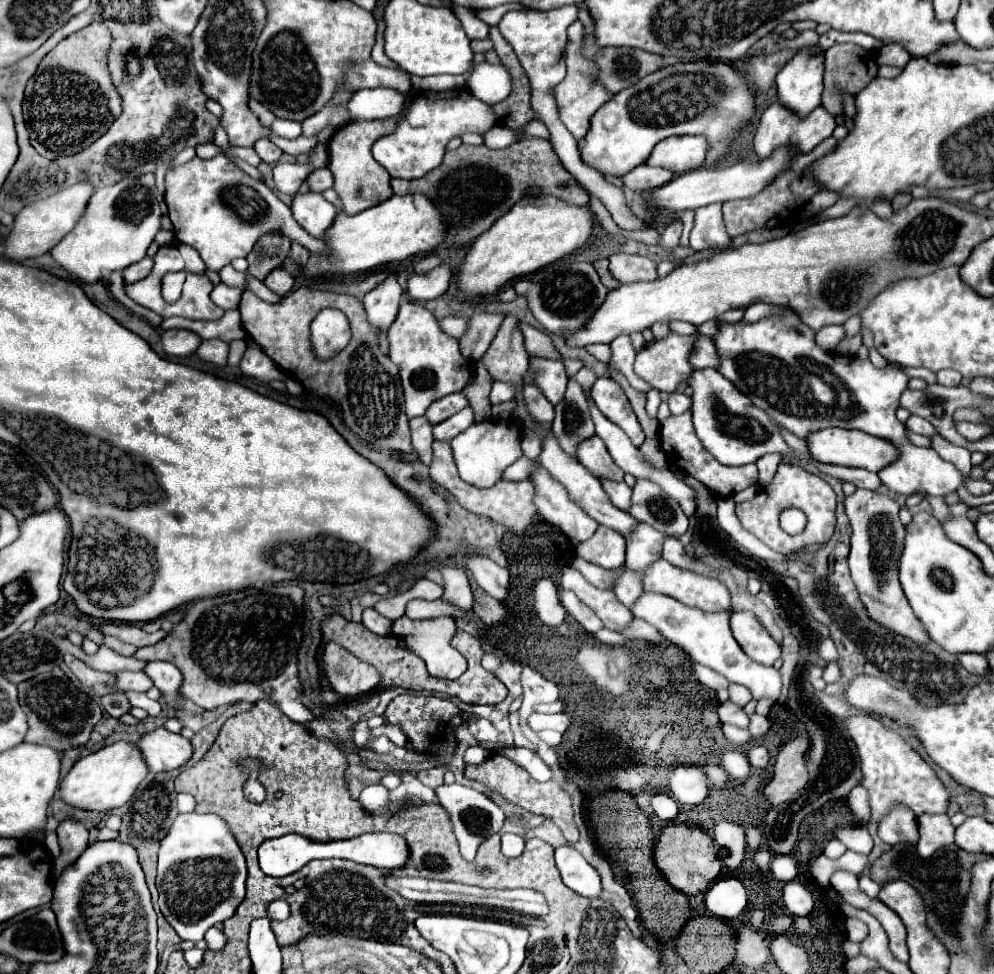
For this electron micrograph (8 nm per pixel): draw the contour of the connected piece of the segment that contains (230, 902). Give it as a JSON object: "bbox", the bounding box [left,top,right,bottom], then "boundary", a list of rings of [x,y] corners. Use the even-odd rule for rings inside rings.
{"bbox":[158,815,246,941],"boundary":[[[178,815],[158,853],[160,911],[186,941],[202,941],[204,933],[228,919],[246,895],[246,861],[226,821],[218,815]]]}

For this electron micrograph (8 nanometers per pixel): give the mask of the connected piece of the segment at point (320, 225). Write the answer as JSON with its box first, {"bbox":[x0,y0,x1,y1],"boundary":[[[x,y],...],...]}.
{"bbox":[292,193,336,239],"boundary":[[[298,193],[294,195],[292,213],[298,225],[308,231],[312,237],[322,239],[332,227],[336,217],[336,207],[328,203],[320,193]]]}

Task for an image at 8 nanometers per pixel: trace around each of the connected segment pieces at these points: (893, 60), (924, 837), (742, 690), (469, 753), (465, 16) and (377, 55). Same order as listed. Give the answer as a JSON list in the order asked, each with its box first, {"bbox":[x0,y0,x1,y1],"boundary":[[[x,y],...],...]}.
[{"bbox":[878,45,912,67],"boundary":[[[884,45],[878,51],[878,63],[880,65],[894,65],[894,67],[904,67],[908,61],[912,59],[912,55],[902,47],[902,45]]]},{"bbox":[916,815,954,859],"boundary":[[[922,815],[918,817],[920,841],[916,851],[922,859],[928,859],[934,851],[954,843],[954,825],[948,815]]]},{"bbox":[728,685,752,707],"boundary":[[[730,685],[728,691],[730,691],[730,701],[734,701],[740,707],[744,707],[752,699],[752,693],[742,685]]]},{"bbox":[463,746,489,765],"boundary":[[[469,746],[465,751],[463,761],[465,765],[479,764],[489,756],[489,750],[481,746]]]},{"bbox":[452,5,488,39],"boundary":[[[454,5],[452,9],[454,9],[454,13],[458,15],[458,19],[462,21],[468,39],[486,39],[486,37],[488,37],[488,27],[486,27],[486,23],[480,21],[480,19],[474,15],[474,11],[470,11],[470,9],[466,9],[466,7],[458,7],[458,5]]]},{"bbox":[371,5,399,68],"boundary":[[[382,5],[376,13],[374,13],[374,17],[377,23],[377,31],[376,31],[376,41],[373,46],[371,57],[372,59],[383,66],[399,68],[396,66],[384,53],[384,30],[385,30],[385,22],[383,19],[384,7],[386,5]]]}]

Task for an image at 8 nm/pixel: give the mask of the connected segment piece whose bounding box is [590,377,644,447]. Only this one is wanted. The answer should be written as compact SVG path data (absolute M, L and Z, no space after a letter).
M600 377L594 383L590 395L596 401L598 409L612 423L616 423L620 429L624 429L624 433L630 437L630 441L636 447L640 447L644 443L644 431L642 431L642 427L640 427L640 423L636 419L636 413L632 411L630 401L624 395L624 389L614 379Z

